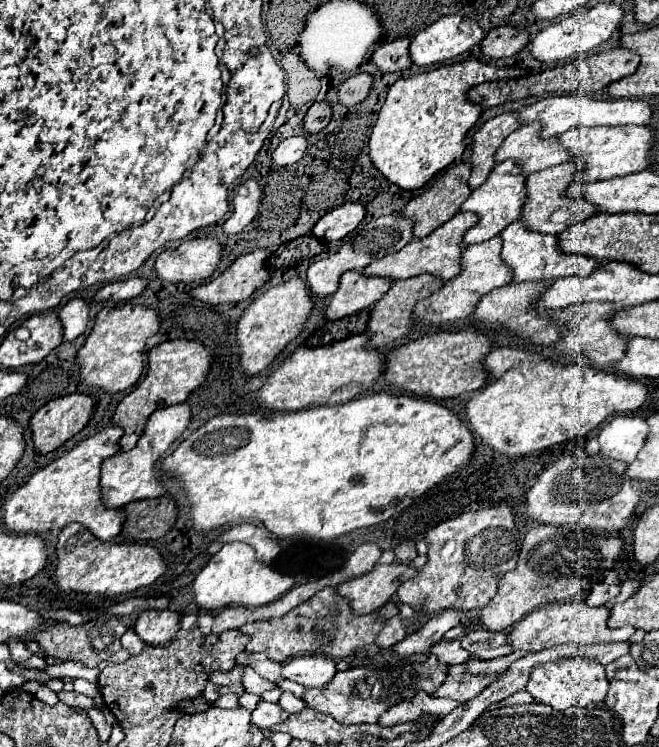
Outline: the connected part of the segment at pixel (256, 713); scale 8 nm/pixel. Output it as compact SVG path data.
M261 700L261 702L257 704L257 708L253 710L253 720L251 720L251 722L253 722L255 726L259 726L261 730L267 730L267 728L271 728L271 726L283 722L287 716L289 716L289 714L287 714L279 704L271 704L271 702Z

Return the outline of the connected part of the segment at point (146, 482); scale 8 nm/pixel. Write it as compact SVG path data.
M185 402L157 410L155 414L151 414L151 418L147 422L147 430L145 430L143 438L137 442L137 446L129 452L121 452L115 458L103 462L101 490L103 490L105 506L123 508L125 504L135 502L135 500L163 496L167 492L167 488L159 482L159 476L155 472L155 464L171 448L171 444L187 430L189 422L191 422L191 406Z

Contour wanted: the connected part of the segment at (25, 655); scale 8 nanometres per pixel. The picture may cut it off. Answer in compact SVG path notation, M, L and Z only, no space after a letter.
M9 638L9 640L7 640L7 646L9 646L11 658L13 658L15 662L25 662L25 660L31 658L31 652L27 650L27 646L25 646L23 640L19 640L19 638Z

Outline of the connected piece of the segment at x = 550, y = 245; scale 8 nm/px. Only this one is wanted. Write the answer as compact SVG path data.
M513 222L501 232L503 238L503 262L513 270L513 280L525 282L525 280L543 280L543 278L563 278L563 276L589 276L595 268L599 268L599 262L593 258L587 258L583 254L565 254L559 250L559 238L551 234L539 234L535 230L529 230L523 226L523 222Z

